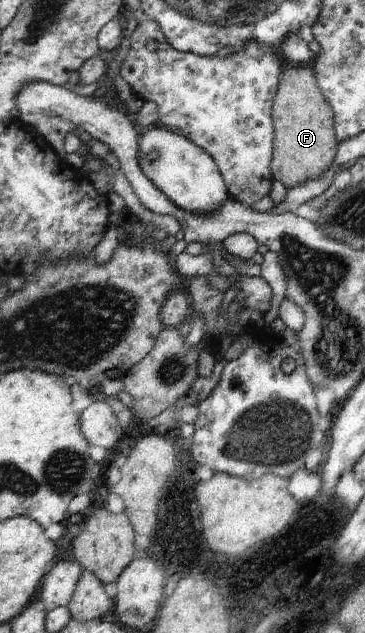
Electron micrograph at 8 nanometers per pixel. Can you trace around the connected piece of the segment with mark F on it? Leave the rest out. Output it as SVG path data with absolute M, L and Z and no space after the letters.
M291 65L280 72L272 100L271 118L273 125L273 152L269 168L273 180L281 182L288 189L292 186L300 185L307 179L316 179L332 163L338 140L334 135L331 107L322 97L310 66Z

